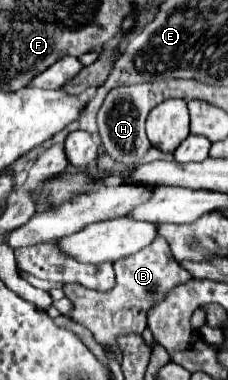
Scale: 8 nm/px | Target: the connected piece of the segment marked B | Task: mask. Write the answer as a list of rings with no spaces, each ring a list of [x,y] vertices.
[[[157,237],[149,247],[141,249],[139,253],[115,261],[115,275],[117,275],[117,285],[107,293],[85,289],[83,285],[77,283],[63,285],[63,291],[65,297],[73,303],[73,309],[67,313],[67,317],[87,327],[93,333],[95,341],[103,347],[109,347],[115,359],[121,363],[121,349],[117,345],[117,337],[129,333],[141,335],[147,325],[147,311],[153,305],[161,303],[165,293],[169,293],[169,289],[193,277],[189,271],[185,271],[181,265],[173,261],[173,255],[169,253],[169,245],[163,237]]]

